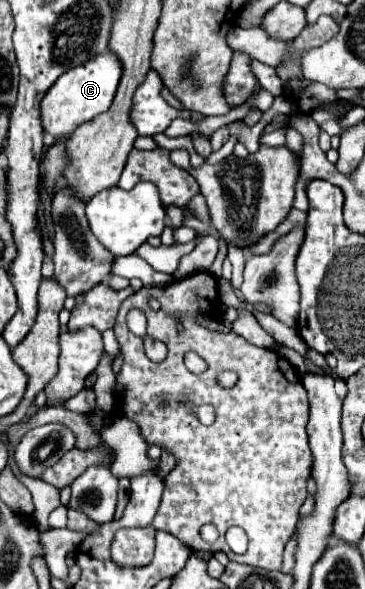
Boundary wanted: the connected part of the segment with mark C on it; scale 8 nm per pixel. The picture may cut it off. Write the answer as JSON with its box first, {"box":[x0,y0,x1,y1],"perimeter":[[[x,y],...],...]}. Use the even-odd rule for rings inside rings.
{"box":[41,54,121,140],"perimeter":[[[99,54],[99,58],[93,58],[81,66],[75,66],[73,70],[65,72],[43,96],[41,100],[41,122],[43,122],[43,132],[53,138],[59,140],[71,132],[75,132],[77,126],[81,126],[83,122],[95,118],[97,114],[109,110],[117,84],[121,78],[121,66],[119,60],[111,54]]]}

